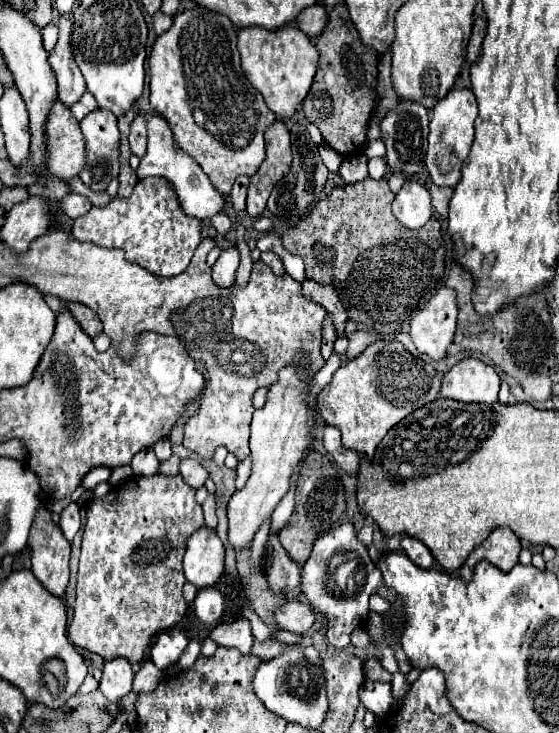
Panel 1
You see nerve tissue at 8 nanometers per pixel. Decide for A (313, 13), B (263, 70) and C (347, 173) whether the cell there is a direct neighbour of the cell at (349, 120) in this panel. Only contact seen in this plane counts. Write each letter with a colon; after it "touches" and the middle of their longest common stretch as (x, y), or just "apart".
A: touches (325, 25)
B: touches (313, 76)
C: touches (352, 155)

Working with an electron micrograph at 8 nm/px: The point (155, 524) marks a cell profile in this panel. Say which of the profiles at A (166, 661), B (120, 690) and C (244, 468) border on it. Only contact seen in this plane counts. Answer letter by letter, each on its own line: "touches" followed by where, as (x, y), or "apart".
A: touches (165, 630)
B: touches (120, 656)
C: apart

